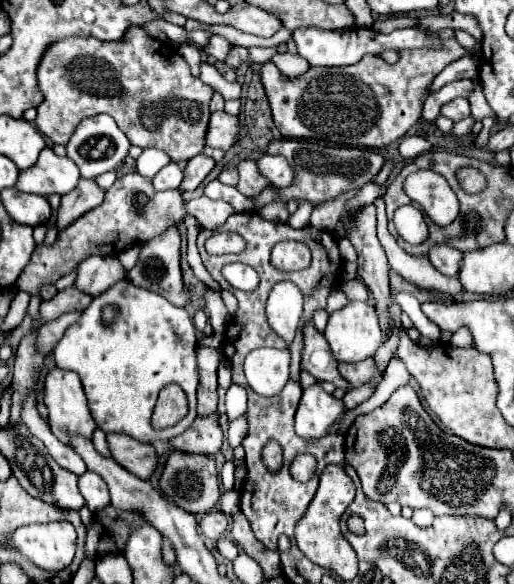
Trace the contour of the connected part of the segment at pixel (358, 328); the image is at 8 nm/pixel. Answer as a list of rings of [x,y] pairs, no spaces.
[[[349,302],[343,310],[337,310],[329,316],[329,324],[325,328],[325,338],[331,346],[331,352],[337,362],[359,362],[365,358],[371,358],[377,348],[383,344],[383,332],[379,328],[379,320],[375,314],[375,308],[367,302]]]

